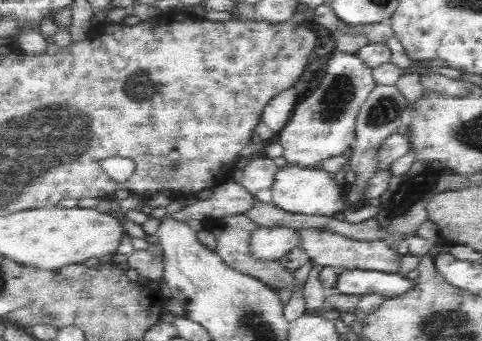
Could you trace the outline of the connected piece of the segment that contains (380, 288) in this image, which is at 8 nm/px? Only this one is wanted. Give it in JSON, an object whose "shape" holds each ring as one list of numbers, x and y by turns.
{"shape":[[338,270,334,288,345,295,381,295,390,298,405,293,414,282,401,273,377,270]]}

